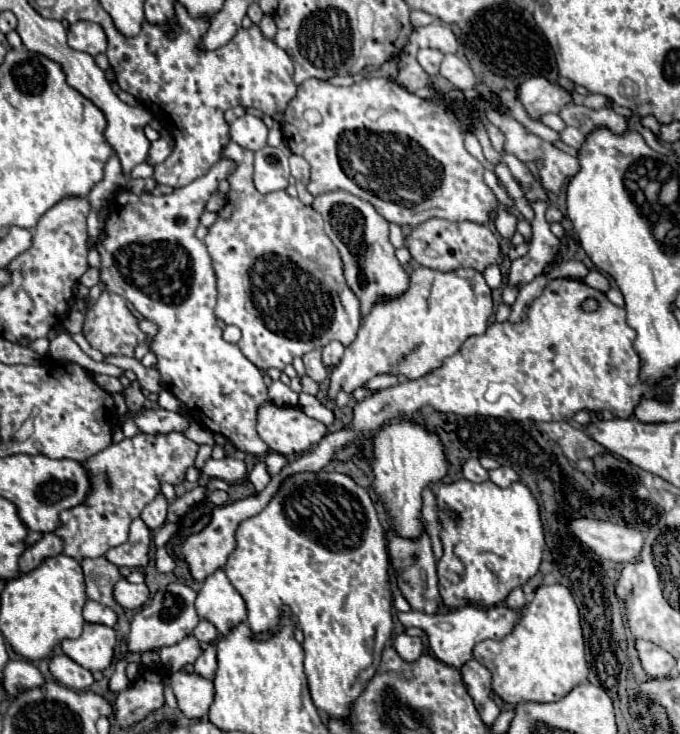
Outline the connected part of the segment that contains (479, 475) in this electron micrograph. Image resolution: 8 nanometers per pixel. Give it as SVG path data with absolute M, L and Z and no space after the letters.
M469 458L469 460L465 462L465 466L463 466L463 476L465 476L467 480L471 480L471 482L481 484L481 482L487 482L487 480L489 480L489 470L485 470L485 468L479 464L479 460Z

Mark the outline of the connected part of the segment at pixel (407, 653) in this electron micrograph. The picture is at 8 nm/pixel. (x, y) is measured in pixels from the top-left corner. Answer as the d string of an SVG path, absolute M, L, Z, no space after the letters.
M401 632L401 634L397 634L397 636L393 638L393 646L395 646L395 650L399 652L399 656L401 656L403 660L407 660L407 662L417 660L417 658L421 656L421 652L423 652L423 642L421 642L421 638L407 636L405 632Z

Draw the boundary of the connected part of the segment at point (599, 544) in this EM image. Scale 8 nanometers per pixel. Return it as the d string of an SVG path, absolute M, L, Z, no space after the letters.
M575 518L567 522L567 530L591 552L617 564L635 562L643 548L643 536L637 530L613 522Z

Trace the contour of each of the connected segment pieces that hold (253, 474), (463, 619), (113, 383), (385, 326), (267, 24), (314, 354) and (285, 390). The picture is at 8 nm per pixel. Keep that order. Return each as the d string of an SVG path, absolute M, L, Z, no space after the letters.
M257 462L257 464L255 464L255 468L249 472L249 480L253 482L253 486L255 486L255 492L257 492L257 494L259 494L259 492L269 484L271 476L267 474L267 470L265 470L265 464L263 464L263 462Z
M499 604L499 606L491 606L491 608L465 606L465 608L451 610L447 614L431 614L431 616L423 614L423 612L405 612L405 614L399 612L399 620L403 622L405 628L417 626L425 634L429 634L431 650L437 652L435 656L441 662L445 662L447 666L453 666L453 668L461 668L469 660L473 660L475 644L479 644L483 640L505 638L515 628L515 622L519 622L521 614L523 614L523 608L509 608L505 604Z
M97 374L94 375L94 380L97 384L99 384L99 386L107 390L110 394L121 393L124 390L123 385L116 377Z
M417 268L409 276L409 288L399 298L389 298L377 302L371 312L363 318L361 328L357 332L357 338L353 344L345 348L345 354L331 372L331 386L329 386L329 398L335 400L335 394L345 390L351 394L355 388L363 386L367 380L371 380L377 374L403 374L407 378L421 378L429 370L439 368L441 362L455 352L459 352L461 344L473 336L483 334L489 326L489 318L493 314L493 298L491 288L487 286L481 272L467 268L467 278L463 278L459 272L439 272L431 268Z
M264 15L259 23L259 27L263 36L267 39L273 39L277 32L277 27L274 18L270 15Z
M311 350L303 356L303 364L305 364L305 372L307 376L311 376L317 384L321 384L327 378L327 368L321 362L321 350Z
M273 382L269 386L269 400L275 402L277 406L297 406L299 394L293 392L289 386L285 386L283 382Z

